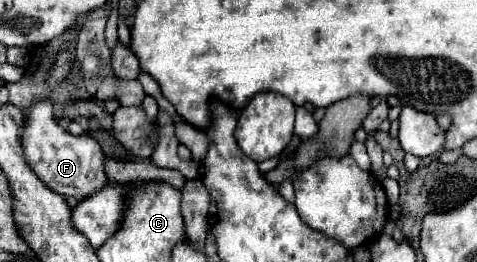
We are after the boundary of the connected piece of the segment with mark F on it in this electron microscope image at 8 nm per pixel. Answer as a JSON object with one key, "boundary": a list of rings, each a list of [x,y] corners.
{"boundary":[[[39,100],[31,106],[27,120],[25,120],[25,134],[23,134],[23,148],[29,166],[39,174],[39,178],[57,194],[69,198],[75,196],[83,200],[101,188],[107,186],[105,174],[105,156],[101,146],[91,136],[73,136],[71,132],[63,130],[61,124],[53,118],[53,106],[49,100]]]}

